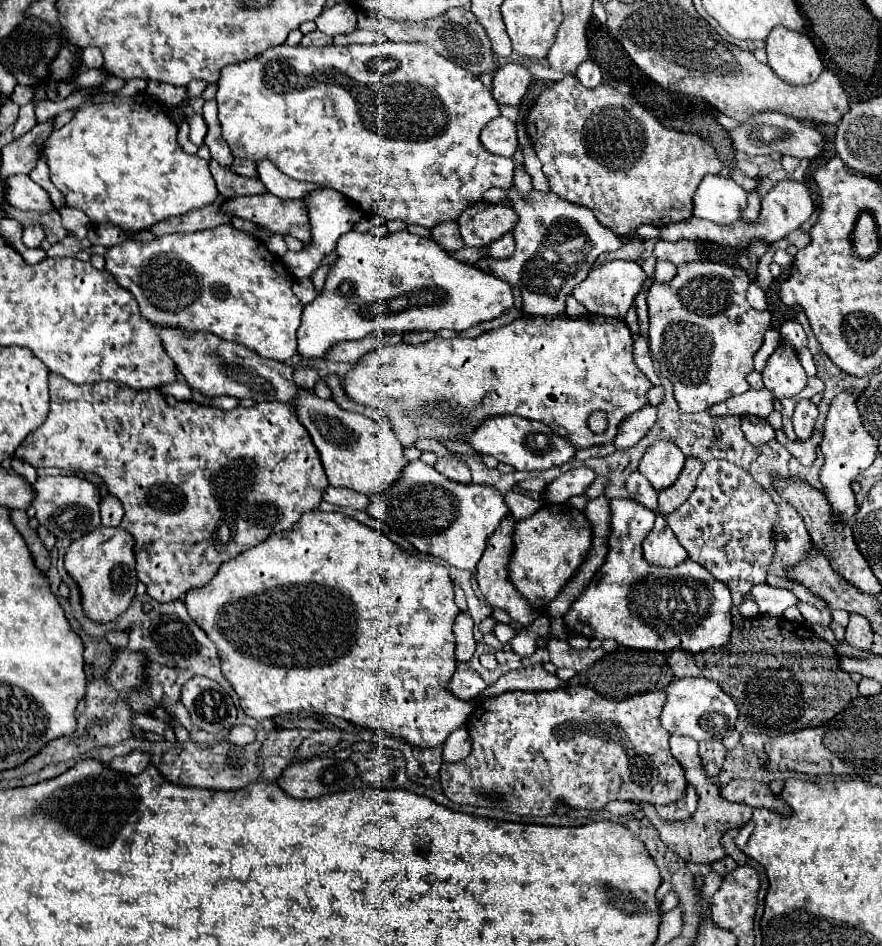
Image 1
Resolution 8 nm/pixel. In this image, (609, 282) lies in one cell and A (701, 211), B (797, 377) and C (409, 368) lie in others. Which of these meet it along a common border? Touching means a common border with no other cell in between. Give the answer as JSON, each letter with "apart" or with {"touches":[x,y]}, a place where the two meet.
{"A":"apart","B":"apart","C":{"touches":[606,316]}}

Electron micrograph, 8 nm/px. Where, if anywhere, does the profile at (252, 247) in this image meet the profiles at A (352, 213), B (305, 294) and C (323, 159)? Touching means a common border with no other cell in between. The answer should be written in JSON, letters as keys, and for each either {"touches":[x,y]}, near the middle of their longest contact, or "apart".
{"A":{"touches":[285,268]},"B":{"touches":[295,294]},"C":"apart"}

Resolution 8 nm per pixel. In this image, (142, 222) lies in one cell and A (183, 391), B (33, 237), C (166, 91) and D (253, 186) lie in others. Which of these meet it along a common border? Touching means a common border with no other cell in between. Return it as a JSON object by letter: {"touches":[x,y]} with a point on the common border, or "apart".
{"A":"apart","B":"apart","C":{"touches":[157,99]},"D":{"touches":[213,179]}}

